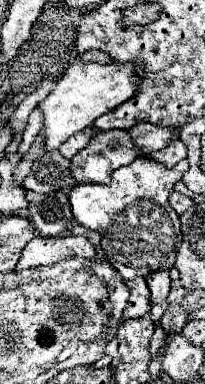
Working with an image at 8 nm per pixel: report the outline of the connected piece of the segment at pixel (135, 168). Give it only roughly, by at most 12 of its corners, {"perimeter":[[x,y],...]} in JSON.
{"perimeter":[[138,155],[68,195],[122,279],[174,267],[188,159]]}

